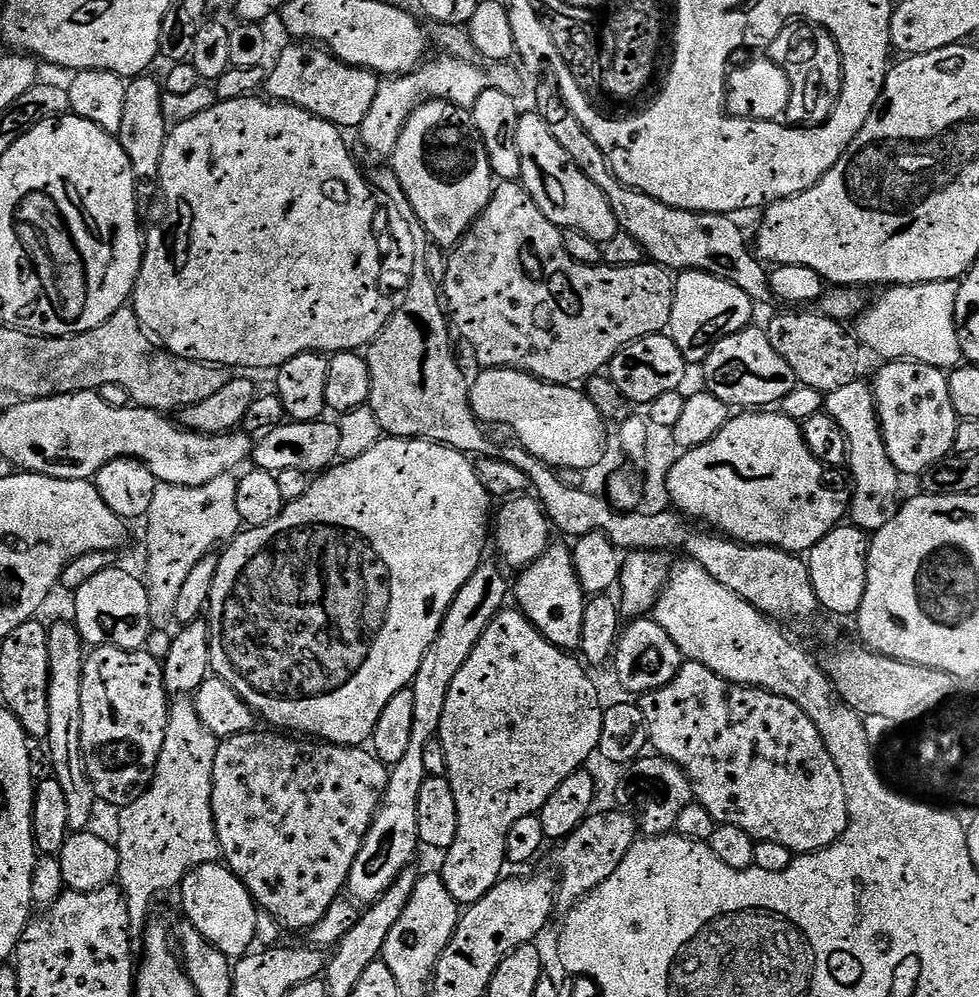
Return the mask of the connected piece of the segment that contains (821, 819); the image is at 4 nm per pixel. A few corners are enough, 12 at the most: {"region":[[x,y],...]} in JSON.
{"region":[[685,660],[638,700],[717,824],[793,854],[848,789],[790,698]]}

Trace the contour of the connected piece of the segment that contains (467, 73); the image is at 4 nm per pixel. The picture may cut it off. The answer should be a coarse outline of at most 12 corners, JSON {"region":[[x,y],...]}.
{"region":[[446,55],[380,83],[358,129],[366,151],[391,157],[427,100],[471,110],[488,87],[519,97],[512,62]]}

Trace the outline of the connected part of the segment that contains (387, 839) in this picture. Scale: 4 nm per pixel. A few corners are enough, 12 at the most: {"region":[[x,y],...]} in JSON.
{"region":[[499,563],[458,590],[410,685],[391,765],[346,892],[367,906],[413,863],[418,794],[446,694],[510,600]]}

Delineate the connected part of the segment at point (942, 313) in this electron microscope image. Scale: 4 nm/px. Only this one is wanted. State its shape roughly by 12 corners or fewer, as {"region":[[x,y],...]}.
{"region":[[957,281],[892,286],[855,335],[884,362],[961,367]]}

